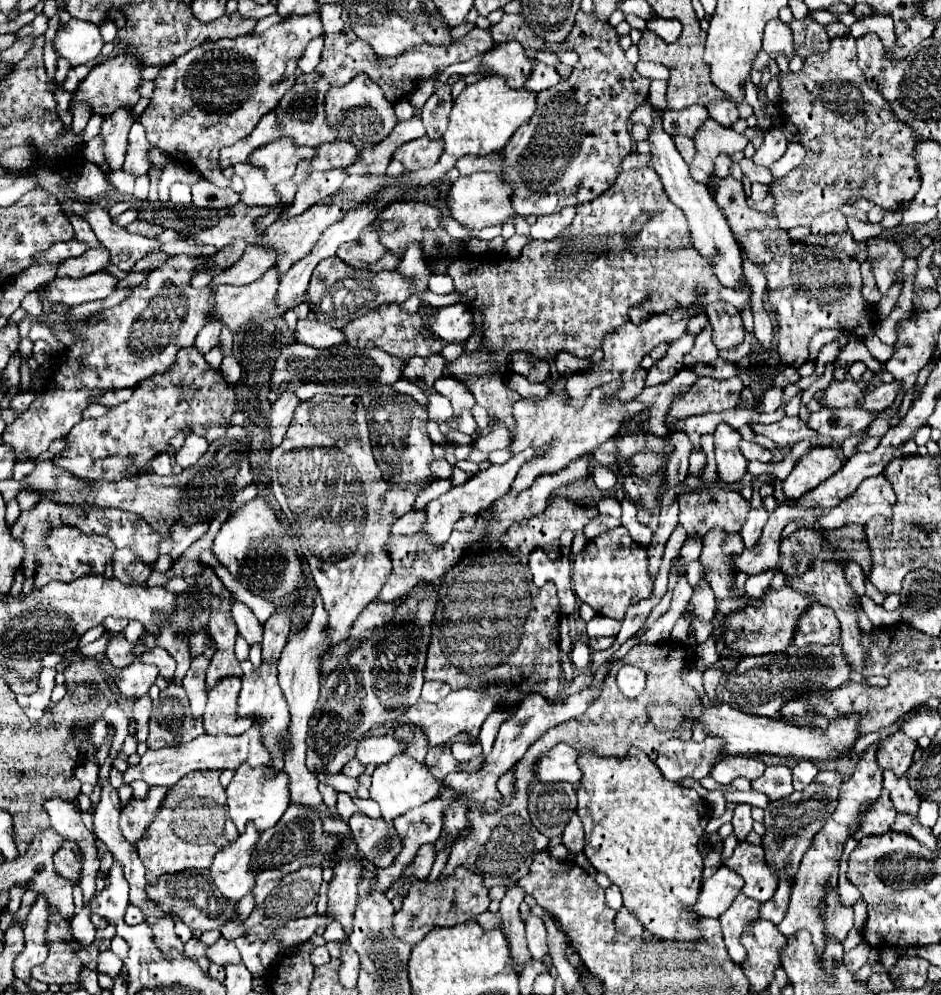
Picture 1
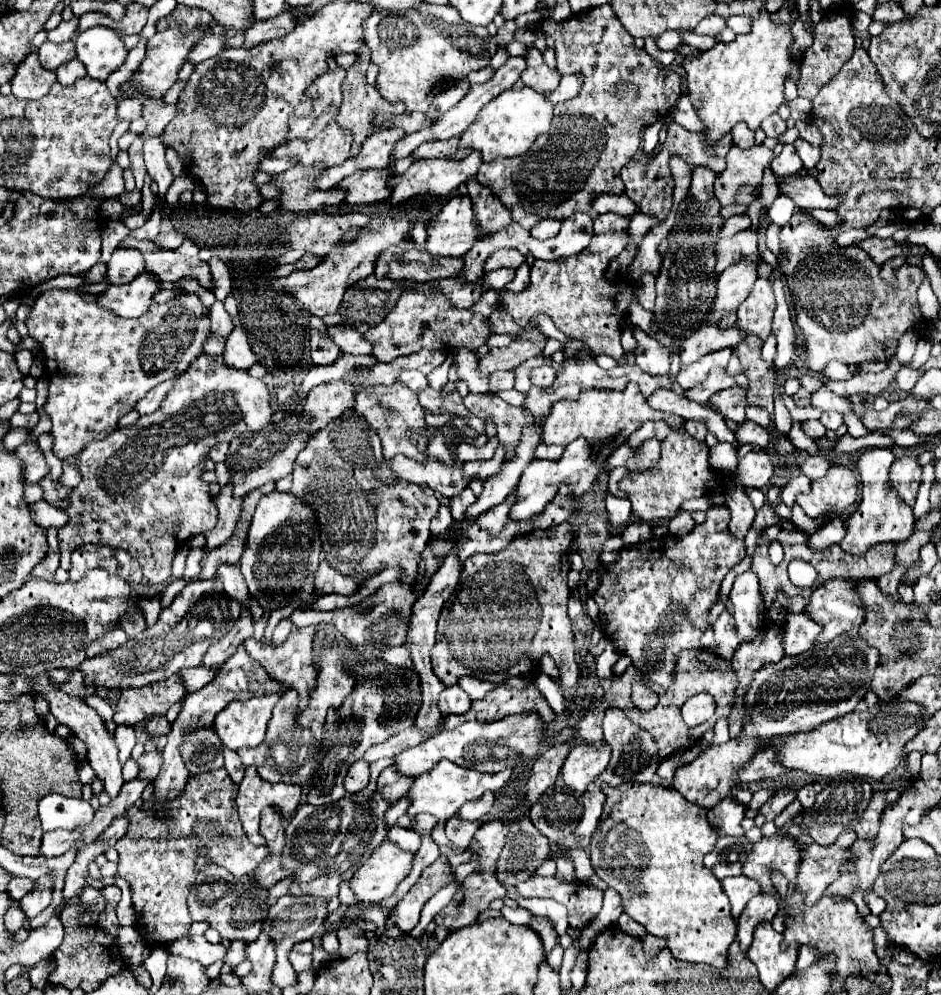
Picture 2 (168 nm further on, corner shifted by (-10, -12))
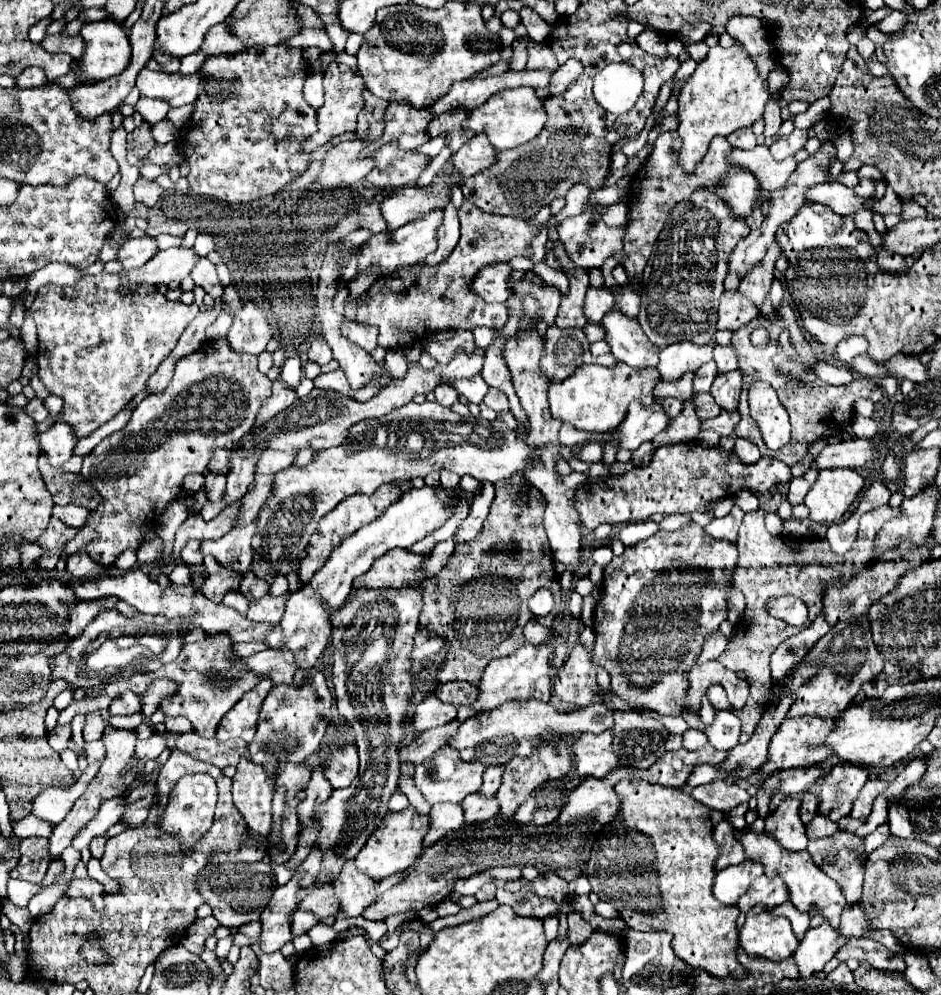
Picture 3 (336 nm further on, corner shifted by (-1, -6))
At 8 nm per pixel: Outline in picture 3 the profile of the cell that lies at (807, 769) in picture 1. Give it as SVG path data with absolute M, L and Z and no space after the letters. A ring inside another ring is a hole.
M805 791L801 795L801 819L809 823L815 815L817 815L817 795L813 795L811 791Z

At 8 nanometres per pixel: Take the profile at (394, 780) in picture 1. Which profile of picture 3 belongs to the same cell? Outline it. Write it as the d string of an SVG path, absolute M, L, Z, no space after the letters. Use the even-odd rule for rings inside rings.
M443 747L437 751L437 755L433 759L425 759L421 765L415 767L415 785L421 791L421 795L425 797L425 801L429 805L435 803L461 803L467 795L475 793L481 787L481 775L483 775L483 767L481 763L465 763L457 757L457 751L453 751L451 747Z

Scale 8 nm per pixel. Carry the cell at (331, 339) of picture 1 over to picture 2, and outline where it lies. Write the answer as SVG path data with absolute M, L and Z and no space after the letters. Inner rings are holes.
M342 323L342 325L330 327L328 331L342 353L348 353L348 355L370 355L372 353L372 343L366 341L356 329Z

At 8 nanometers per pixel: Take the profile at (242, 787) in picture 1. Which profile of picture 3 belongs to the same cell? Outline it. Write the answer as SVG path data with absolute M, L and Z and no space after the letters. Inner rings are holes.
M245 757L239 761L233 777L233 803L245 817L249 829L263 837L271 833L273 779L275 775L267 775L261 765Z

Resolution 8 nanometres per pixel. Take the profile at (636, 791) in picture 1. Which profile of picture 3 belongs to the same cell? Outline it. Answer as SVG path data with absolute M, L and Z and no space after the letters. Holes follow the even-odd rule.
M621 781L615 785L619 795L621 825L605 825L591 847L587 877L601 901L611 903L627 927L637 931L667 931L673 935L671 947L687 965L701 967L709 975L725 979L745 979L747 973L737 961L737 915L735 905L725 905L713 897L715 859L719 847L711 837L711 809L675 787L661 787L647 781Z

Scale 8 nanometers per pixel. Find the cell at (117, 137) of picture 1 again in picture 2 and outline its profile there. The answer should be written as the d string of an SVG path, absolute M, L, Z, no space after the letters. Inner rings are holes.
M145 98L143 105L141 117L148 121L148 131L142 135L146 139L160 135L178 113L178 103L166 103L163 99Z

